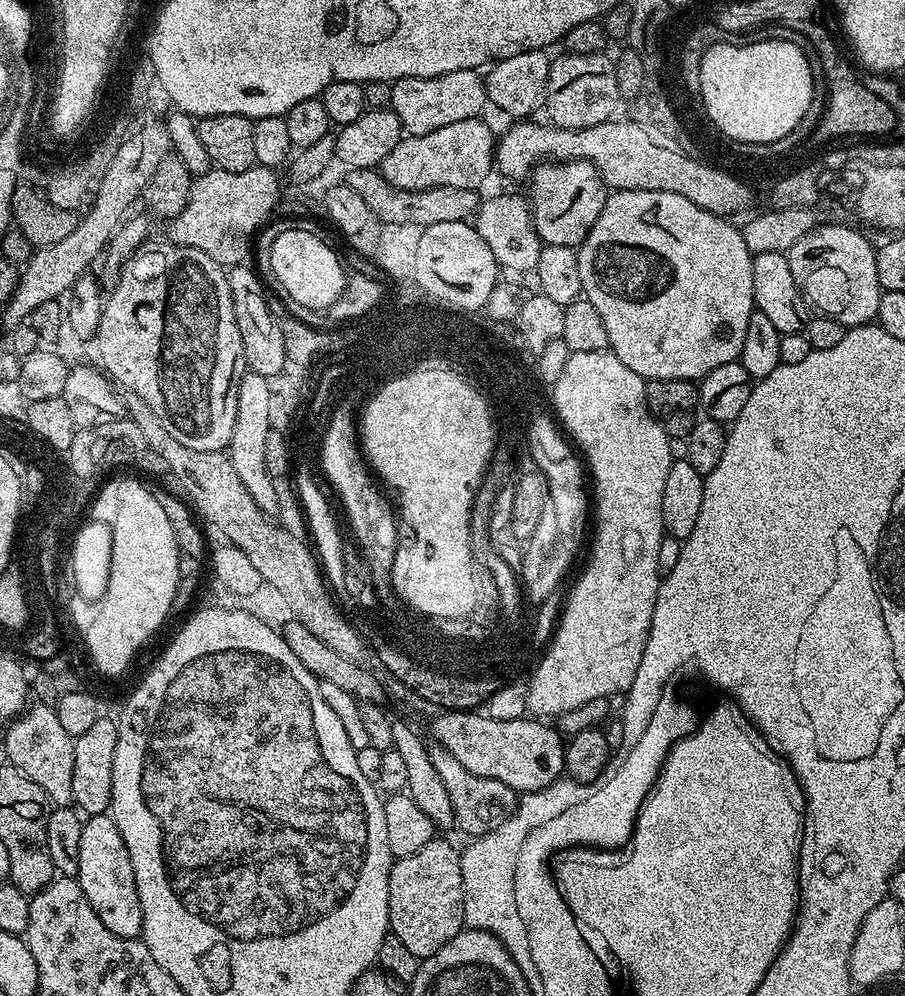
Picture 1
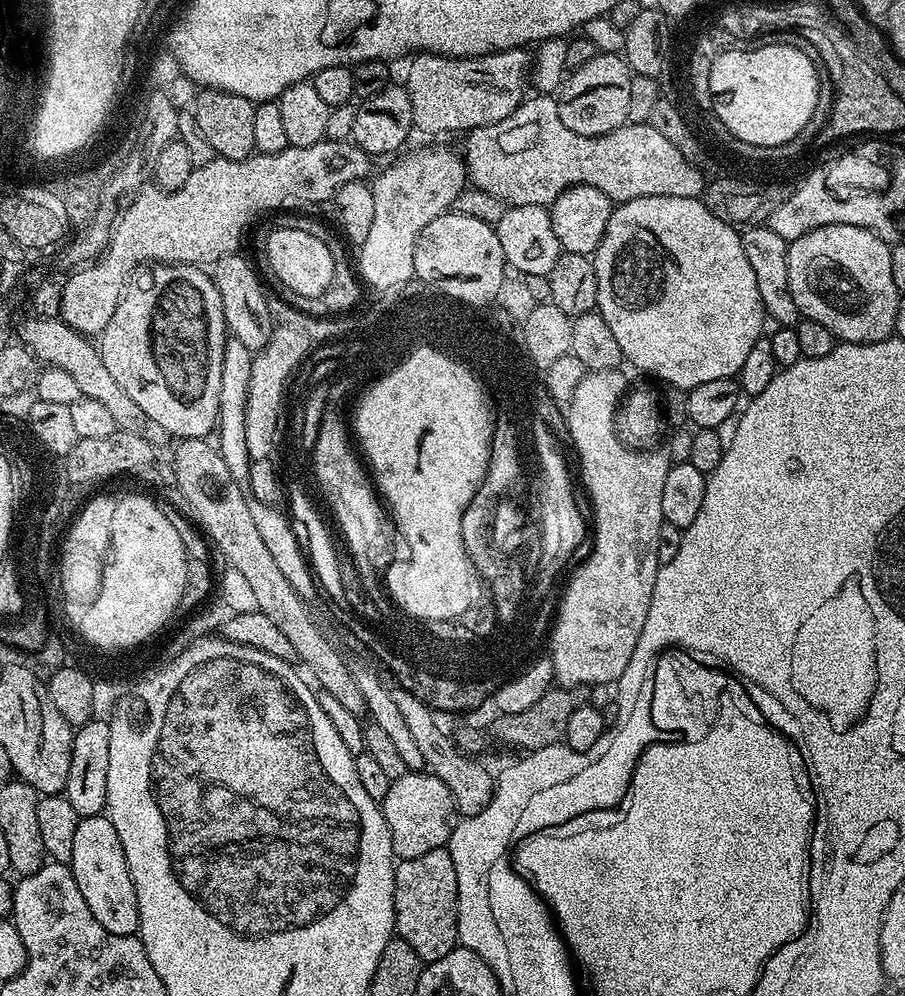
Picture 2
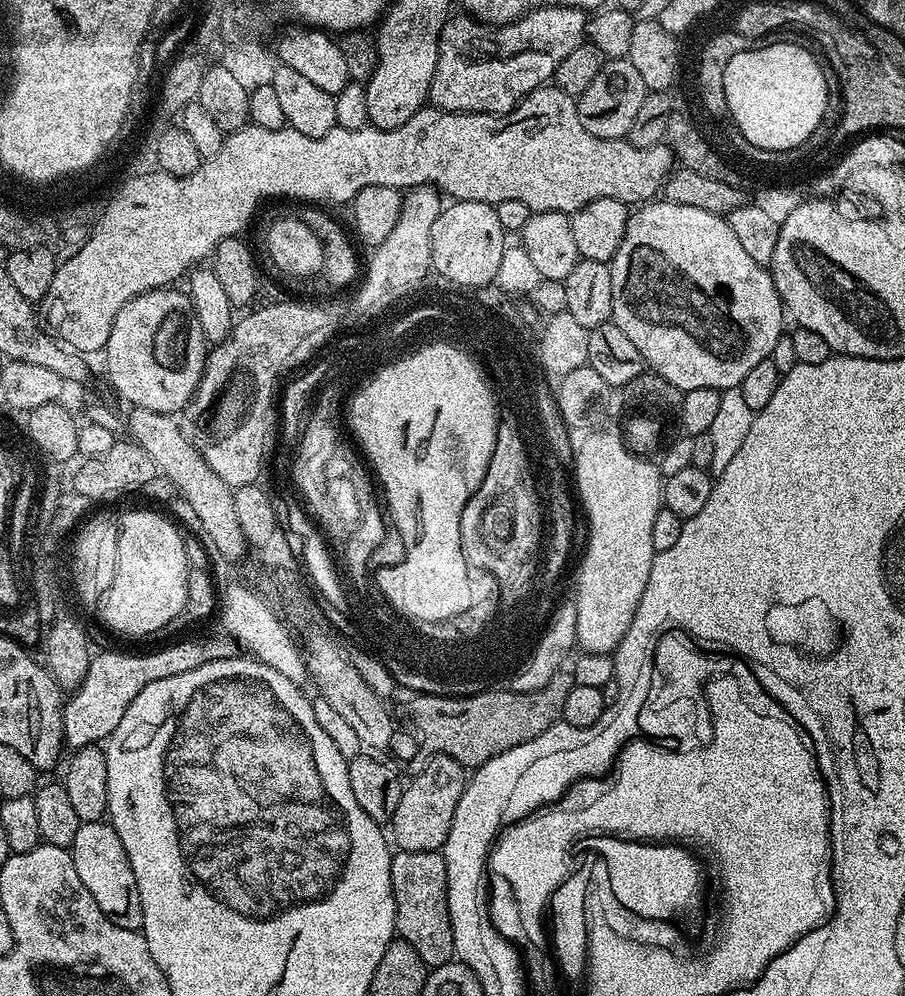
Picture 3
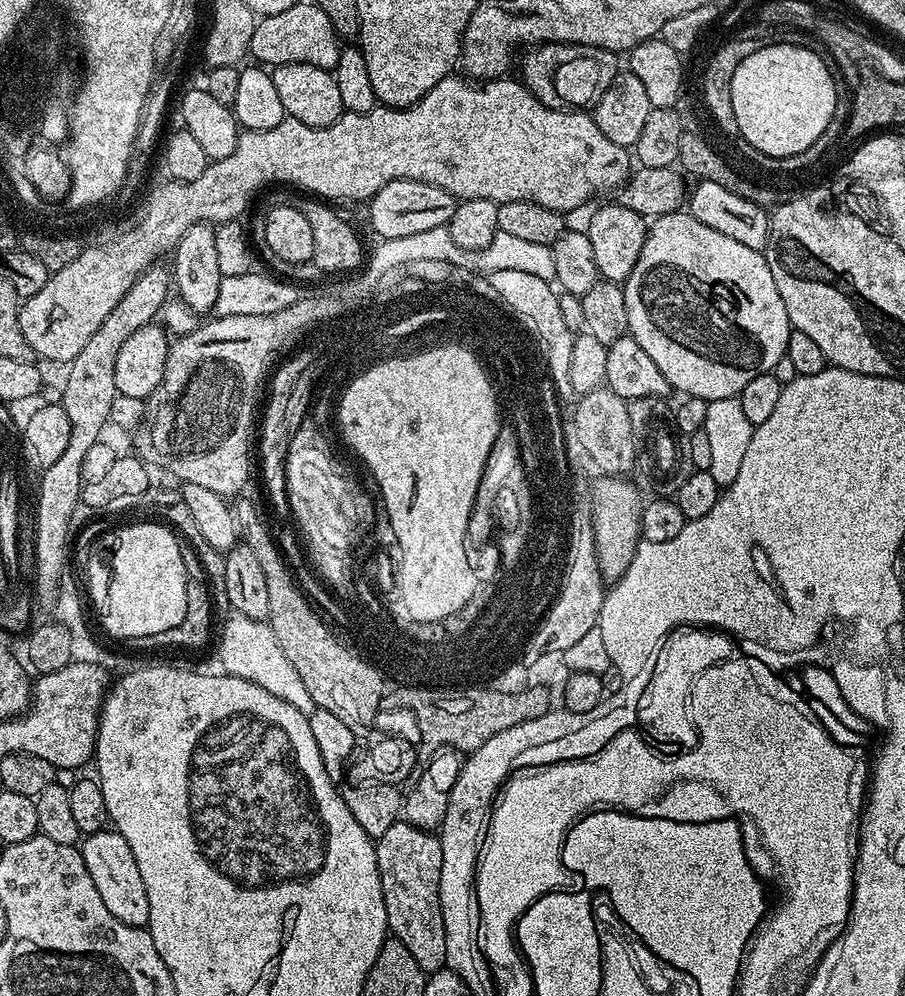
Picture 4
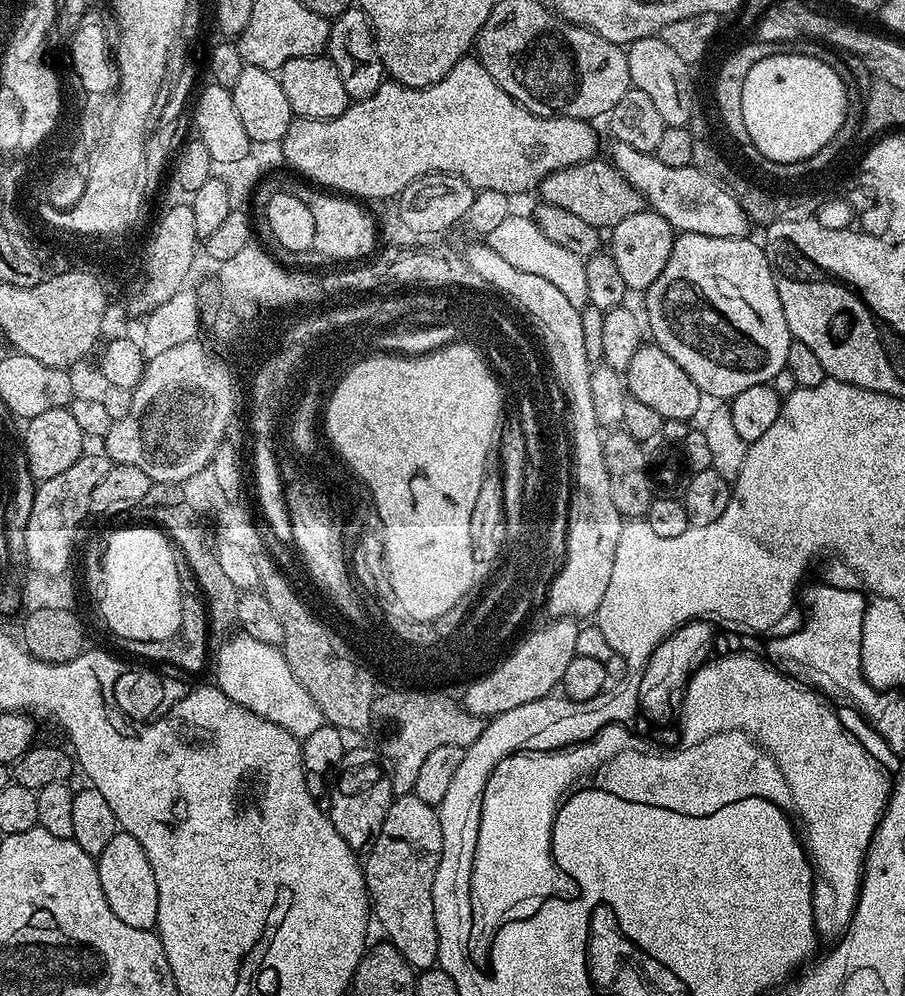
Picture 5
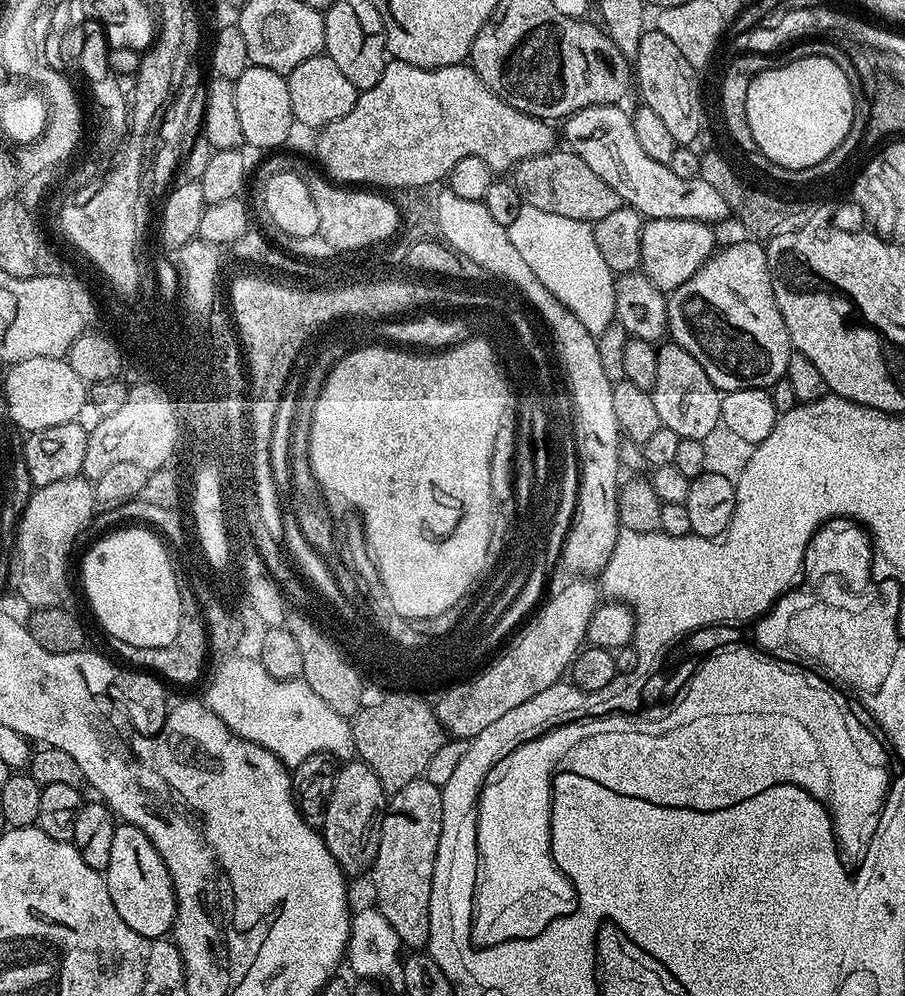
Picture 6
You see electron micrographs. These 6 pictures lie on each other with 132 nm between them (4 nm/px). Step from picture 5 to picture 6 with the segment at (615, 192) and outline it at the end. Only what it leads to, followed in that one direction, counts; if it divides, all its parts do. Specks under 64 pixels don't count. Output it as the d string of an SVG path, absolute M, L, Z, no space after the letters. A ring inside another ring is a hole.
M571 150L563 151L543 152L534 158L526 158L511 169L511 183L516 185L524 204L538 206L538 210L546 210L546 214L562 214L562 218L589 222L606 218L606 214L622 207L618 194L614 194L614 190L610 190L610 186L606 186L580 156Z

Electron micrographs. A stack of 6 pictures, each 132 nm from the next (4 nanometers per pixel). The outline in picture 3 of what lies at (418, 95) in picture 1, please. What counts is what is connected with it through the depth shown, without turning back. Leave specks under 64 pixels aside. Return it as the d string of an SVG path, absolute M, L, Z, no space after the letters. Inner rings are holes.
M566 6L535 8L509 24L491 25L467 14L449 15L442 26L440 53L430 82L428 100L431 107L447 112L485 112L491 116L502 116L512 111L525 96L535 88L545 87L555 77L558 66L566 54L578 50L585 43L589 17L585 9Z

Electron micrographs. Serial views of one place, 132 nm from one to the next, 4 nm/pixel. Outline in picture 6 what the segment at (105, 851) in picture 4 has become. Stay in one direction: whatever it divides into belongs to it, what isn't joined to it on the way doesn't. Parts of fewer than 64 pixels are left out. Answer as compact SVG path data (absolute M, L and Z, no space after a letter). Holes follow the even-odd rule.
M117 823L114 843L110 846L110 866L106 879L114 910L122 914L122 922L126 922L130 930L138 930L138 934L151 940L159 940L171 933L176 923L176 895L172 879L154 842L150 842L150 838L138 826Z

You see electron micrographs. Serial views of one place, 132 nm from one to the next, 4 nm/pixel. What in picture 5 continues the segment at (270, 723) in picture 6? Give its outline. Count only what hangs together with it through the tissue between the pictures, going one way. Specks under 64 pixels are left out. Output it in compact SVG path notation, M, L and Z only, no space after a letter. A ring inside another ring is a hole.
M232 634L217 648L220 649L217 652L215 649L214 652L214 682L232 701L282 726L297 738L309 736L325 723L318 704L295 678L283 651L277 645L258 642L258 638L250 638L243 634Z

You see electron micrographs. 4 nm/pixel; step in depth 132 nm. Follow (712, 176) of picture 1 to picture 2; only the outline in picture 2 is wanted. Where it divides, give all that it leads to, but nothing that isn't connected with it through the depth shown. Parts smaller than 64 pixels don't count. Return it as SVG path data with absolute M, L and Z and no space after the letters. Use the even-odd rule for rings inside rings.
M536 94L532 100L525 99L502 122L476 128L467 133L468 140L462 147L464 165L468 168L471 187L495 194L509 206L551 206L567 188L574 184L594 186L602 190L613 202L623 202L647 196L673 196L674 198L700 198L704 195L706 176L682 156L677 146L654 127L652 123L624 123L613 132L601 136L586 137L576 134L562 122L557 101L548 94Z

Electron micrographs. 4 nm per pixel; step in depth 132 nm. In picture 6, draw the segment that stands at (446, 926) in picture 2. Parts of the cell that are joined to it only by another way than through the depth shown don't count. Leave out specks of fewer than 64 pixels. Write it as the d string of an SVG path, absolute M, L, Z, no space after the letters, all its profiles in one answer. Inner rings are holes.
M417 778L391 793L382 818L376 861L370 877L376 891L375 907L398 934L401 945L408 950L424 950L430 938L430 890L442 834L442 789L434 782Z

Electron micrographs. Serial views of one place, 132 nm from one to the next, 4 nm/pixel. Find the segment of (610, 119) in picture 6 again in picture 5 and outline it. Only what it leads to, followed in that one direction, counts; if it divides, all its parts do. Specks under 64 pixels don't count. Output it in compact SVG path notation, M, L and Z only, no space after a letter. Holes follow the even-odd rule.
M613 139L606 153L612 167L617 168L643 194L647 207L658 213L677 233L706 234L710 238L745 239L749 235L750 221L735 197L714 177L702 170L689 166L666 166L658 162L655 154L636 150L622 141Z

